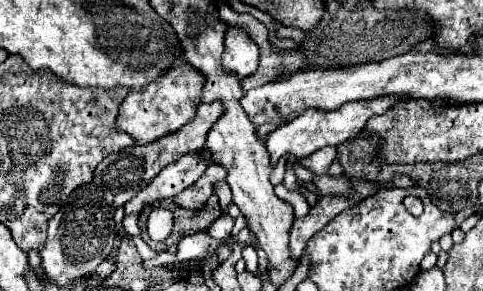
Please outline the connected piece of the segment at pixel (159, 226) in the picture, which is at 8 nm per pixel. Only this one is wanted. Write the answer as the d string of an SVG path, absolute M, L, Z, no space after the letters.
M153 209L147 217L147 233L151 237L151 241L159 243L165 241L171 235L173 229L173 213L169 209Z

